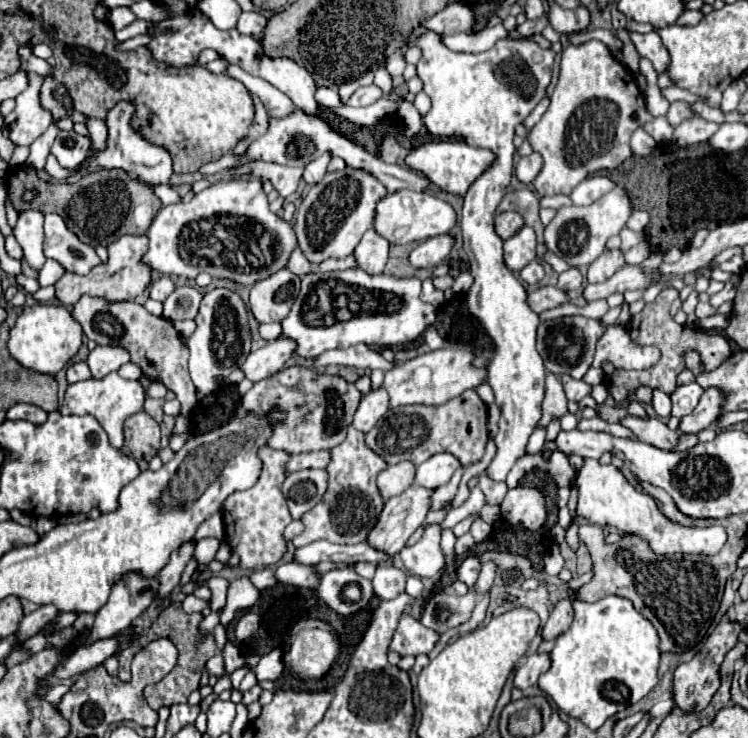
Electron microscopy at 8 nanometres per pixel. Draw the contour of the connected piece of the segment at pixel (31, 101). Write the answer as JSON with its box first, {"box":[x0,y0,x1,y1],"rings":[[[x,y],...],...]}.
{"box":[2,73,52,145],"rings":[[[28,73],[28,79],[30,79],[28,89],[16,97],[16,107],[10,115],[4,117],[4,125],[2,125],[2,133],[14,145],[30,145],[52,123],[52,115],[42,109],[38,97],[44,77],[36,73]]]}

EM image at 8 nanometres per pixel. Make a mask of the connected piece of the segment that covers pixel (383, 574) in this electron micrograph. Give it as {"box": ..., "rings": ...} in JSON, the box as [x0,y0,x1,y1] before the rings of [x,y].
{"box":[372,565,406,599],"rings":[[[380,565],[376,567],[376,575],[372,579],[374,583],[374,593],[376,597],[384,599],[394,599],[404,591],[404,583],[406,583],[406,571],[396,569],[396,567],[386,567]]]}

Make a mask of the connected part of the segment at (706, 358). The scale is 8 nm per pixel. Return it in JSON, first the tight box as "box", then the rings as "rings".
{"box":[604,289,730,403],"rings":[[[664,289],[652,303],[646,303],[646,307],[638,315],[632,317],[632,321],[628,325],[630,339],[634,339],[634,343],[638,343],[638,345],[654,345],[654,347],[658,347],[660,349],[660,359],[658,359],[658,363],[654,367],[648,367],[648,369],[642,369],[642,371],[614,369],[614,373],[608,375],[608,383],[604,383],[614,401],[618,401],[618,403],[628,401],[628,397],[640,385],[646,385],[646,387],[652,387],[652,389],[658,387],[660,391],[666,391],[666,395],[672,395],[674,389],[676,389],[678,373],[686,369],[686,361],[684,361],[686,351],[696,351],[700,355],[704,371],[712,371],[712,369],[720,367],[730,357],[730,343],[728,343],[726,335],[708,333],[708,331],[702,331],[702,329],[684,331],[684,325],[678,325],[670,317],[670,305],[672,305],[672,301],[676,297],[678,297],[676,289]]]}

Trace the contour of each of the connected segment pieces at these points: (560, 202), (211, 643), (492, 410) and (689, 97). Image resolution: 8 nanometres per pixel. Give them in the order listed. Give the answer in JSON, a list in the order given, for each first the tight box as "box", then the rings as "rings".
[{"box":[540,195,572,209],"rings":[[[550,195],[550,197],[542,197],[540,199],[540,207],[554,207],[554,209],[560,209],[564,205],[572,205],[570,197],[568,195]]]},{"box":[144,601,218,709],"rings":[[[172,601],[168,607],[164,607],[158,615],[158,619],[150,625],[148,629],[148,639],[160,639],[160,637],[166,637],[170,639],[176,649],[178,649],[178,663],[176,667],[164,677],[164,681],[156,683],[156,685],[148,685],[144,689],[144,697],[148,701],[148,705],[152,709],[160,709],[162,705],[176,705],[176,703],[186,703],[190,693],[198,689],[198,683],[200,683],[200,675],[202,675],[202,669],[206,665],[206,661],[218,651],[216,647],[216,641],[214,641],[214,633],[208,633],[208,635],[202,635],[200,633],[200,621],[204,619],[202,613],[184,613],[182,609],[182,603],[178,601]]]},{"box":[488,403,500,437],"rings":[[[494,403],[488,405],[488,431],[490,431],[490,437],[494,437],[498,433],[498,419],[500,419],[500,409]]]},{"box":[660,87,700,103],"rings":[[[666,87],[666,89],[660,89],[660,93],[662,93],[662,97],[666,97],[670,103],[672,103],[672,101],[678,101],[678,99],[688,101],[688,103],[692,103],[692,101],[700,101],[696,95],[684,91],[684,89],[678,89],[678,87]]]}]

